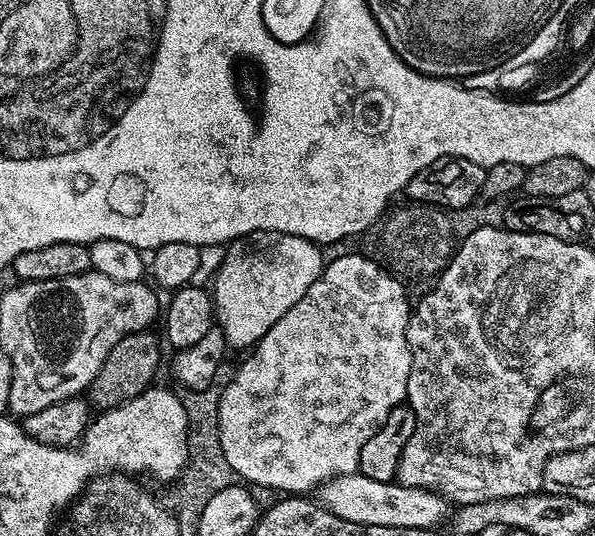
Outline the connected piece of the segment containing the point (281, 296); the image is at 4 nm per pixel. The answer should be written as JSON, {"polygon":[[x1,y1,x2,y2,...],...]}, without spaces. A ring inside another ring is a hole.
{"polygon":[[256,231,242,239,235,239,228,244,225,256,221,259,221,268,213,279,211,294,215,308,215,323,225,334,226,344,230,348,245,347,252,348,315,285,315,281,321,276,323,270,323,251,318,244,303,237,295,237,291,233,279,233,278,231]]}

